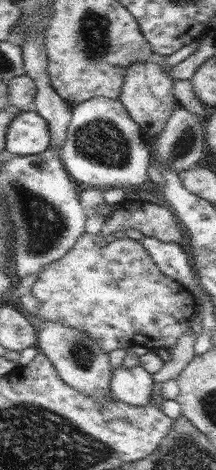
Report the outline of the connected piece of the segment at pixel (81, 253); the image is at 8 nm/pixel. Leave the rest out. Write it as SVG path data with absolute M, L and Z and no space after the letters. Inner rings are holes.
M86 232L60 260L43 267L32 285L31 294L40 304L36 313L40 320L60 322L63 326L85 332L106 354L136 345L154 353L162 348L171 351L191 328L190 321L200 307L184 284L162 273L140 241L128 237L95 239Z

